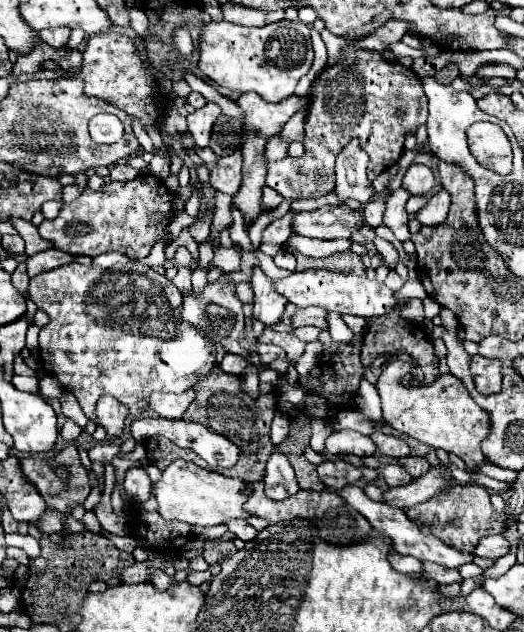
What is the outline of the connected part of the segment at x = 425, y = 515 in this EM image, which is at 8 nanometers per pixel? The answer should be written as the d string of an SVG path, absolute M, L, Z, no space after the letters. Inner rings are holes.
M456 485L456 489L452 489L450 493L440 493L426 503L418 503L410 507L406 513L416 523L430 523L438 539L466 553L472 553L482 537L504 533L504 525L506 525L506 513L494 511L488 491L480 485Z

